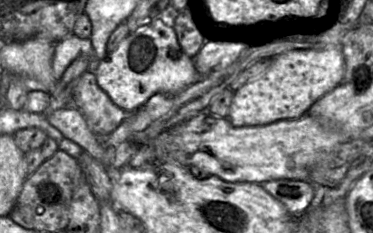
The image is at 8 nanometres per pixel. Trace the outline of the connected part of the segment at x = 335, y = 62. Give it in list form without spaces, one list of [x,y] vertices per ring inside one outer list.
[[[341,46],[285,52],[276,57],[262,75],[234,92],[227,120],[236,127],[252,127],[300,118],[316,101],[339,85],[343,76]]]

